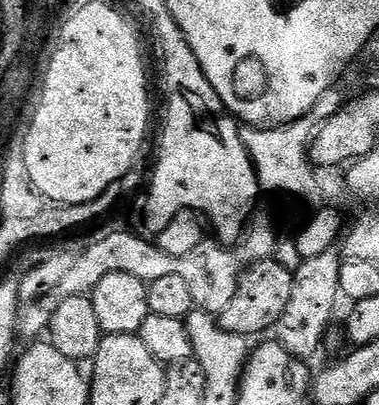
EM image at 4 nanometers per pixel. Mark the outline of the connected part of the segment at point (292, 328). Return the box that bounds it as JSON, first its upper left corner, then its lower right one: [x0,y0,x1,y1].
[276,251,343,359]

